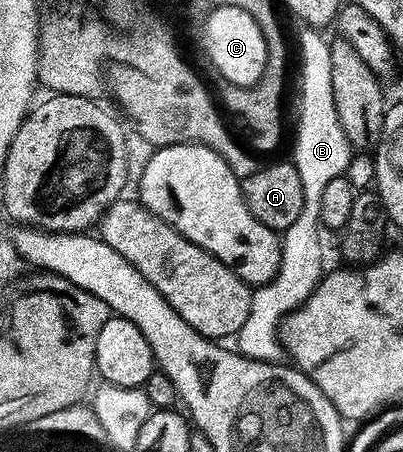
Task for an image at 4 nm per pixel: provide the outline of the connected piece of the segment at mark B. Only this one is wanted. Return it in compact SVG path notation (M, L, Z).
M303 28L301 30L301 34L298 37L298 43L300 45L300 53L302 55L300 59L300 105L298 107L298 131L296 133L296 141L294 143L294 156L292 156L292 162L294 163L295 167L298 169L298 175L302 180L303 185L303 207L302 212L298 215L298 218L292 226L284 231L281 234L281 248L280 248L280 265L279 265L279 273L272 279L270 282L265 283L263 286L255 288L253 290L252 301L251 301L251 311L248 313L248 317L246 317L246 321L244 325L242 325L241 329L239 330L236 336L236 349L241 355L248 357L254 360L260 361L270 361L270 362L277 362L282 355L282 347L279 342L279 326L283 322L285 315L288 315L290 312L296 310L301 306L301 304L305 303L309 297L312 295L313 290L317 287L320 283L320 280L324 277L326 273L326 266L324 267L324 249L322 247L322 224L320 222L320 215L321 215L321 201L322 201L322 192L325 189L326 185L330 183L336 176L340 176L345 174L346 168L352 156L352 148L350 147L349 143L346 141L345 134L342 133L342 127L338 123L335 107L334 107L334 97L332 97L332 85L330 83L330 51L329 51L329 42L324 38L323 40L319 35L321 35L315 28Z

